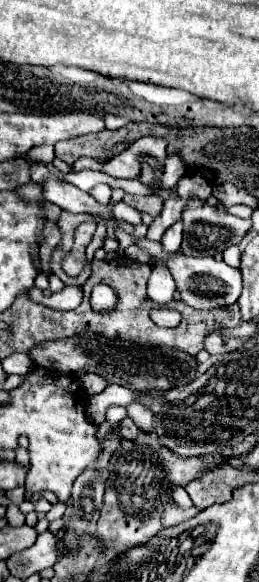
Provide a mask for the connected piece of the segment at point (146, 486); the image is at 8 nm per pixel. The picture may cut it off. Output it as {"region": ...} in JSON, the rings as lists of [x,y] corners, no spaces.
{"region":[[[140,433],[134,443],[126,439],[122,443],[124,445],[120,445],[120,449],[110,459],[110,477],[106,481],[104,507],[98,519],[98,537],[114,553],[142,545],[162,529],[164,507],[162,503],[158,503],[160,489],[156,485],[160,485],[158,477],[162,477],[164,471],[158,467],[158,461],[170,461],[170,475],[178,485],[186,485],[196,479],[196,475],[204,467],[204,459],[182,459],[172,451],[166,451],[166,447],[156,437],[146,433]]]}

